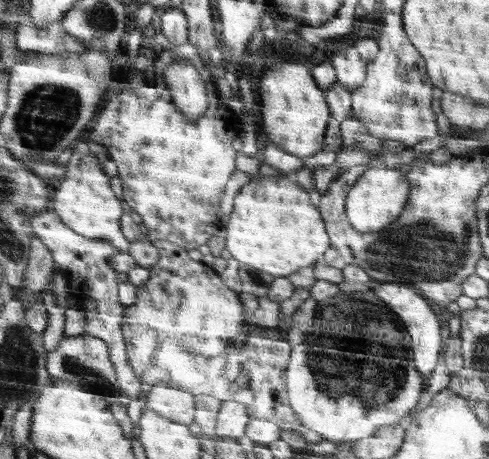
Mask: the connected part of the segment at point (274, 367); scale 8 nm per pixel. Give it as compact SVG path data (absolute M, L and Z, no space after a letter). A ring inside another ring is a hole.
M163 240L152 243L160 258L149 268L148 281L138 286L136 301L128 306L123 322L131 366L144 384L149 387L166 383L194 396L206 394L221 401L241 402L245 404L250 419L270 421L281 429L298 432L308 443L322 441L318 432L302 426L287 397L286 374L287 365L290 364L288 358L291 358L290 344L282 340L272 327L249 325L246 343L242 349L236 348L234 336L242 334L242 320L246 318L246 308L242 308L238 294L226 288L226 284L210 266L202 264L202 261L190 260L184 247Z

